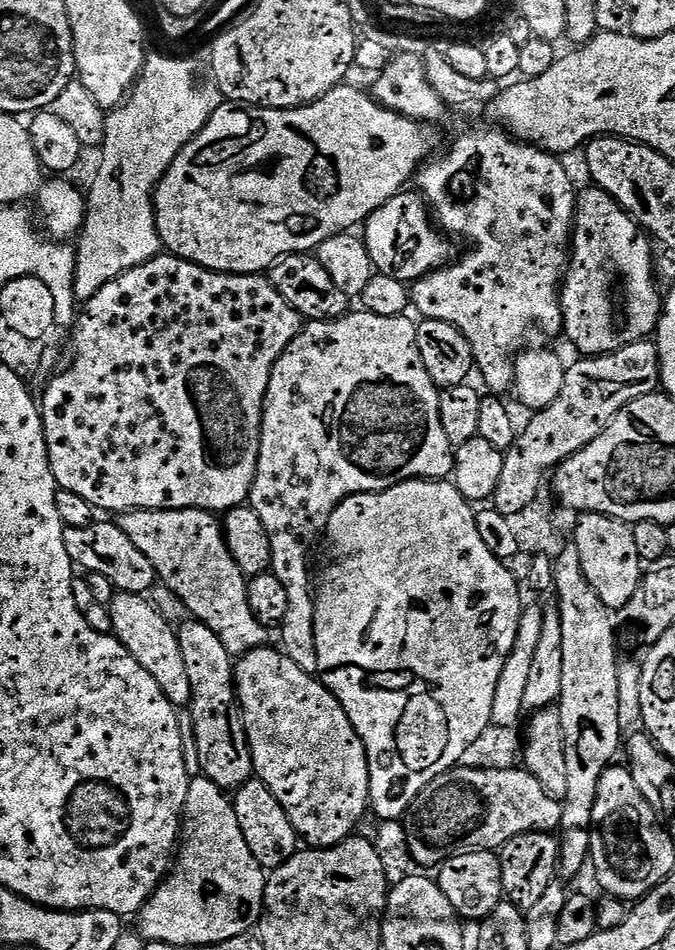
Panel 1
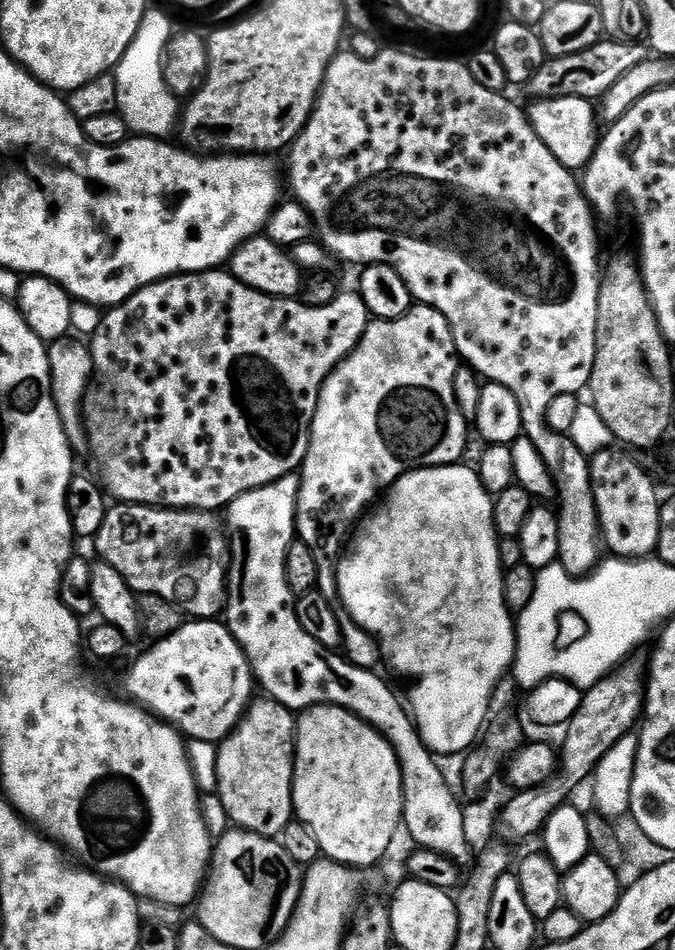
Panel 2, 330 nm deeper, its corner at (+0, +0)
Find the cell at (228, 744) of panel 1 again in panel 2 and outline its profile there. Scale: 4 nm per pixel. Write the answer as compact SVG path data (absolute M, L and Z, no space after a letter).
M271 698L253 699L236 729L221 740L216 752L216 792L224 812L237 829L269 838L279 837L288 824L293 823L292 779L296 761L296 716L293 709Z

